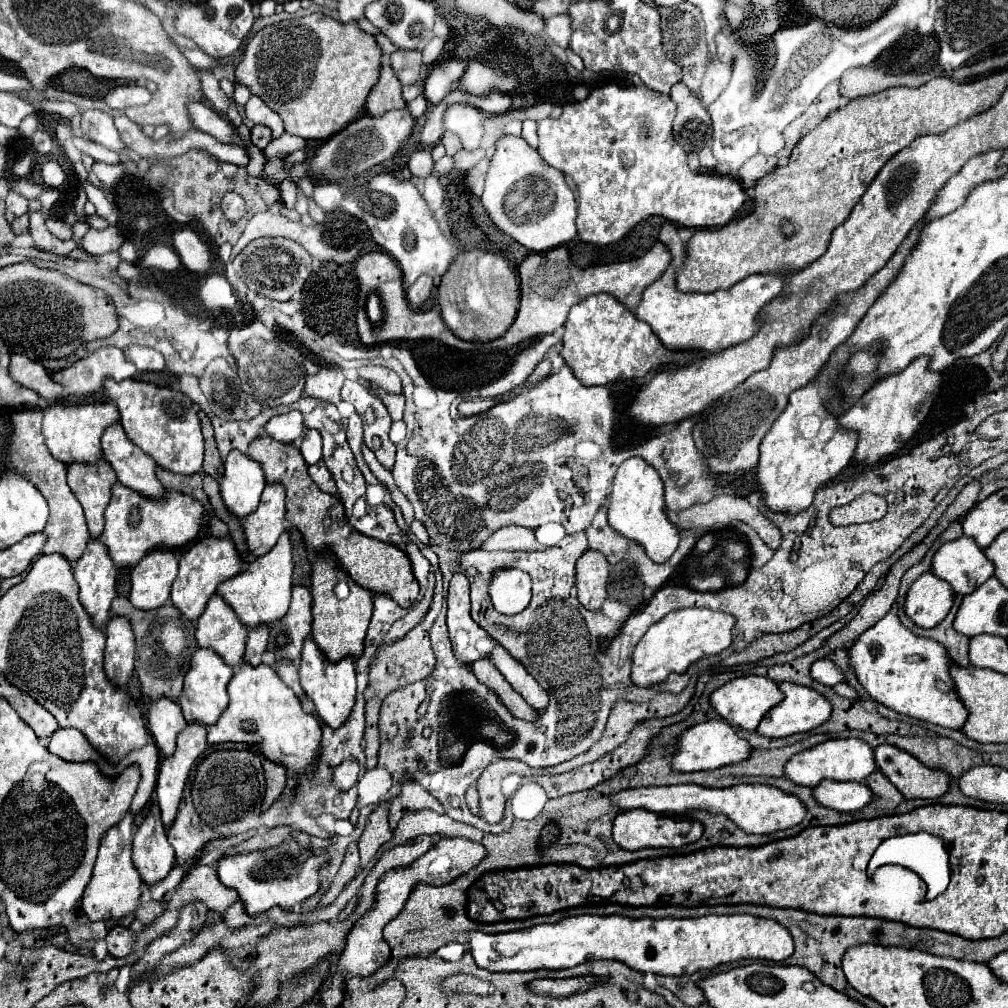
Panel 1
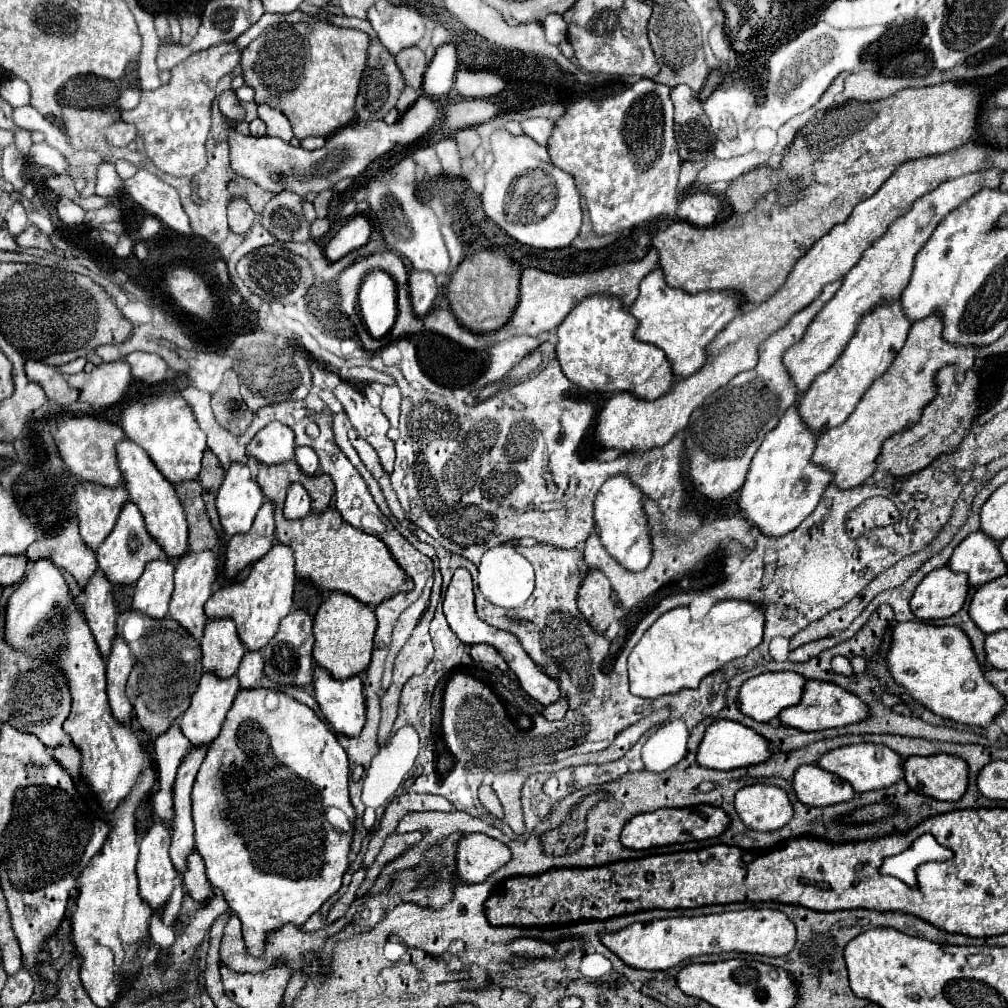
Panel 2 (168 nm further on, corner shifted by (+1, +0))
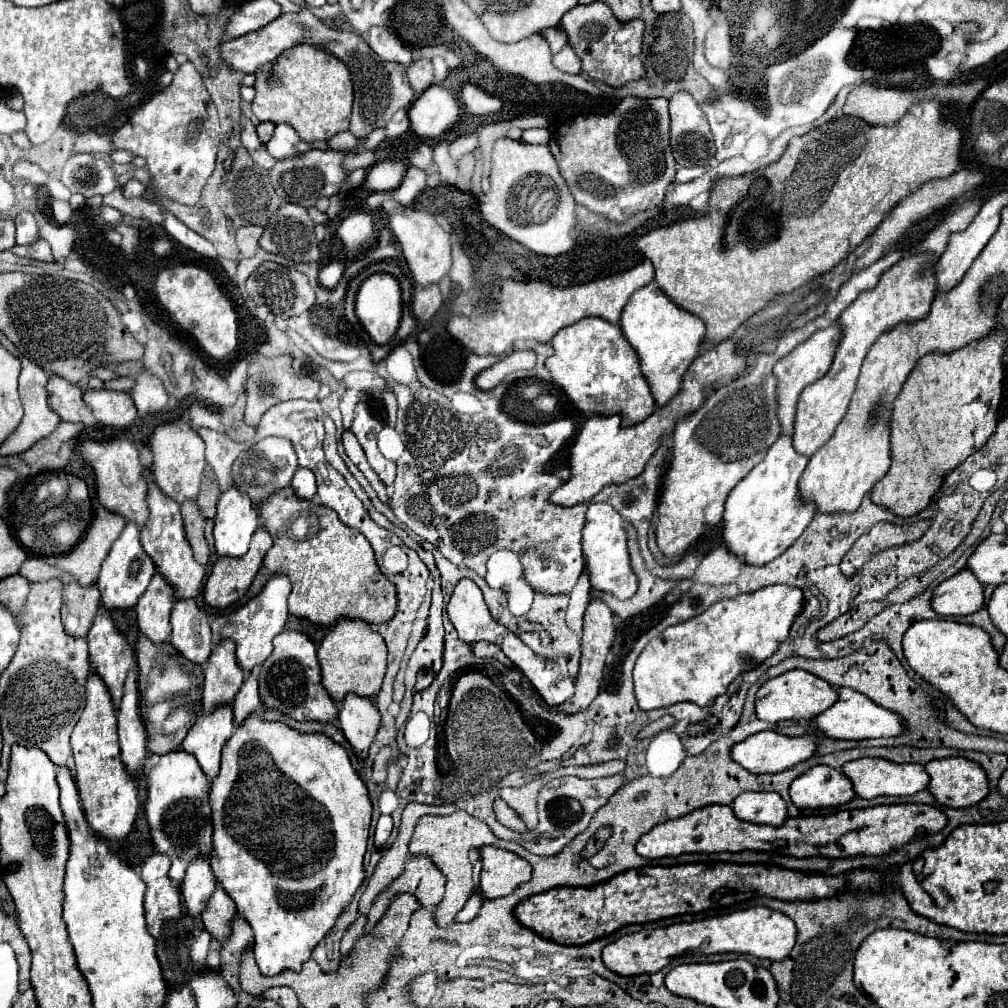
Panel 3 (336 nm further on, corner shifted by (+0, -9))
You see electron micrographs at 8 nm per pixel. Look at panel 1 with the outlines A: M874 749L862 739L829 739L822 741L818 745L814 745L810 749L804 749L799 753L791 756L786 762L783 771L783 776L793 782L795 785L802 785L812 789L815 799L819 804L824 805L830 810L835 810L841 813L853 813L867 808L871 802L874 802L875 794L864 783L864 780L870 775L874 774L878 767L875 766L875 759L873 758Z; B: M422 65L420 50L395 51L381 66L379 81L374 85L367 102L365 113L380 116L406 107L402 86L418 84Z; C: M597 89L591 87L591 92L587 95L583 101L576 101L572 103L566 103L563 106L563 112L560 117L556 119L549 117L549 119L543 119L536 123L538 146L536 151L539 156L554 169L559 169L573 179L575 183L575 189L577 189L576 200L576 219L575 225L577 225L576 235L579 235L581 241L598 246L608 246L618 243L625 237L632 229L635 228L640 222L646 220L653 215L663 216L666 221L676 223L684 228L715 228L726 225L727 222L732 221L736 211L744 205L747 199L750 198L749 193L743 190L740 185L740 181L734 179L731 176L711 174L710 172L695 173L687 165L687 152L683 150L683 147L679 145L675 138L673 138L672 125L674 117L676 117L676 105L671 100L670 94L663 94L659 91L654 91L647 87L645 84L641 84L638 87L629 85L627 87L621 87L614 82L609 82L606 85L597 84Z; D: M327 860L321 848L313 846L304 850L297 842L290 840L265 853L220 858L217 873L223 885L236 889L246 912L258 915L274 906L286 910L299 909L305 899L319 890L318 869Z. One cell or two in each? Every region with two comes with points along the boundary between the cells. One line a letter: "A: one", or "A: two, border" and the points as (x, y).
A: two, border (863, 782), (825, 779), (812, 790)
B: two, border (386, 61), (394, 74), (401, 86)
C: one
D: one

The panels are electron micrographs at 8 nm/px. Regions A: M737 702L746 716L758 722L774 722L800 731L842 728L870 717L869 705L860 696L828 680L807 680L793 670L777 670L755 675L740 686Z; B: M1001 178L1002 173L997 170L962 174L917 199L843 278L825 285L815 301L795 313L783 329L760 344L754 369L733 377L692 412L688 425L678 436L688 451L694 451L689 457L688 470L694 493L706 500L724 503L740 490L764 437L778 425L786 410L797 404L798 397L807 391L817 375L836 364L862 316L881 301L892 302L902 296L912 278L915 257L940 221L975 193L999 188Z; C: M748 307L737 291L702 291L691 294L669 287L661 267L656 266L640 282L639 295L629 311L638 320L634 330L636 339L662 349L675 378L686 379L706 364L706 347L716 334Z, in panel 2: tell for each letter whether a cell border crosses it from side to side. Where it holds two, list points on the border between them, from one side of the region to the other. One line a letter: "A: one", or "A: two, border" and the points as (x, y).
A: two, border (807, 680), (804, 684), (801, 699), (796, 704), (785, 708), (775, 718), (776, 720)
B: two, border (843, 277), (840, 286), (813, 317), (803, 335), (781, 356), (781, 363), (798, 396)
C: one

